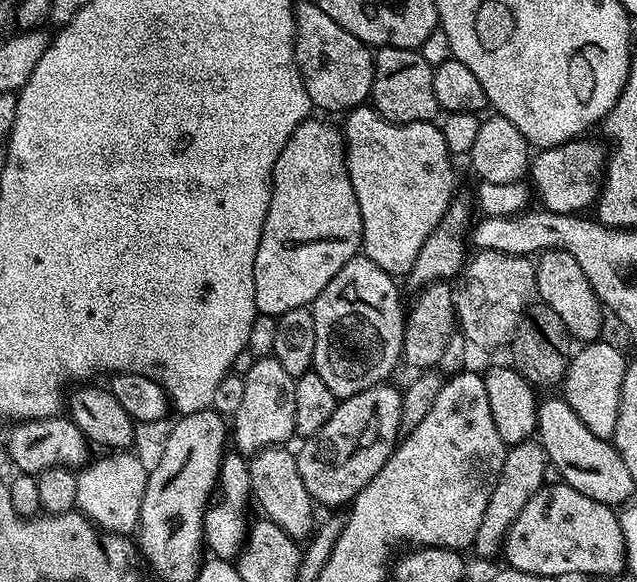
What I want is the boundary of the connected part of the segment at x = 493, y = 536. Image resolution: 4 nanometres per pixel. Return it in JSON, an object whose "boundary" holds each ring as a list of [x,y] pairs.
{"boundary":[[[537,440],[521,442],[507,449],[504,456],[504,468],[500,468],[496,488],[492,488],[492,496],[488,496],[488,508],[484,508],[480,528],[476,528],[473,553],[478,553],[482,558],[494,558],[502,554],[508,528],[516,524],[516,516],[520,516],[524,504],[528,504],[528,500],[532,500],[532,496],[536,496],[536,492],[542,489],[546,482],[547,465],[546,453]]]}

